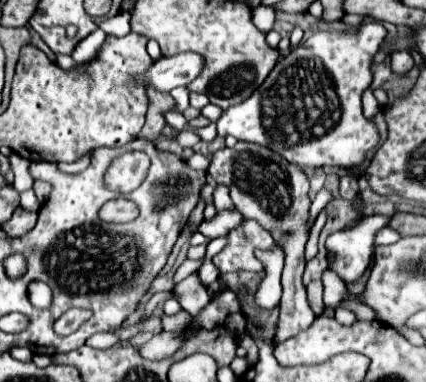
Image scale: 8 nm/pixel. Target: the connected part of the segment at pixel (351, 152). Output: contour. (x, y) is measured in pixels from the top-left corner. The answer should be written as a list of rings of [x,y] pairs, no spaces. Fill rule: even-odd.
[[[369,22],[359,26],[357,30],[347,32],[321,30],[313,34],[297,48],[293,48],[285,58],[281,58],[269,72],[265,82],[245,102],[223,110],[221,118],[215,122],[217,134],[221,138],[235,136],[243,142],[261,144],[301,168],[353,168],[363,164],[367,152],[371,152],[379,144],[379,130],[375,122],[363,116],[361,94],[373,82],[373,56],[377,54],[385,36],[387,30],[381,22]]]

